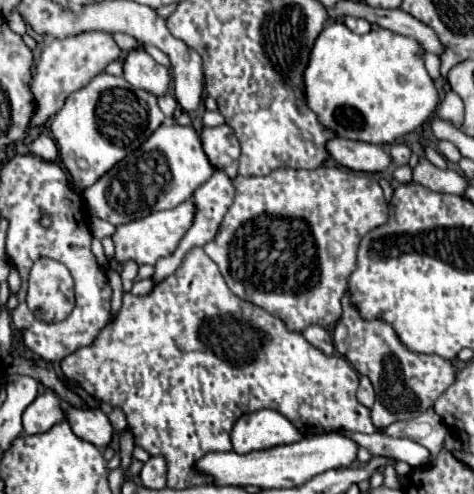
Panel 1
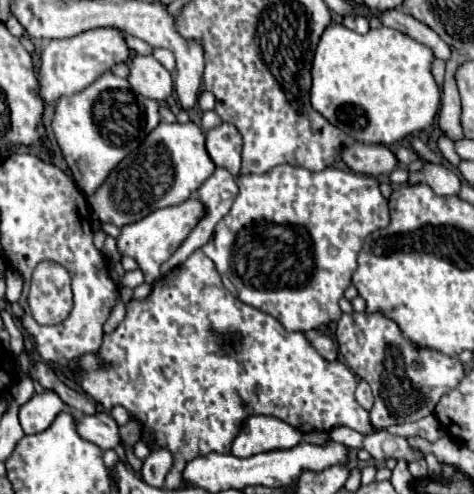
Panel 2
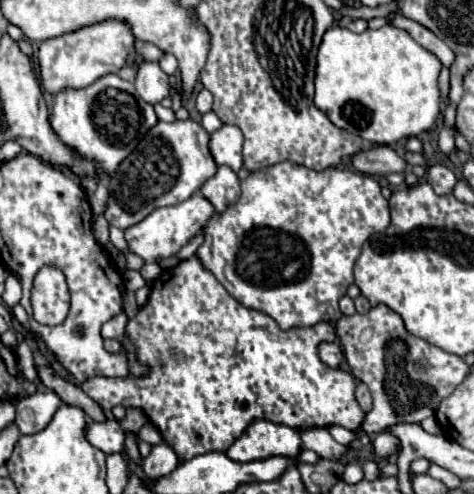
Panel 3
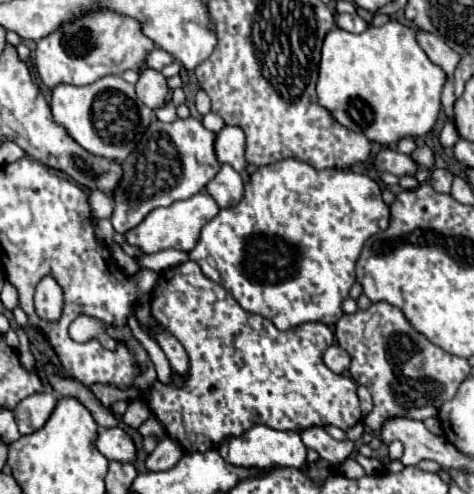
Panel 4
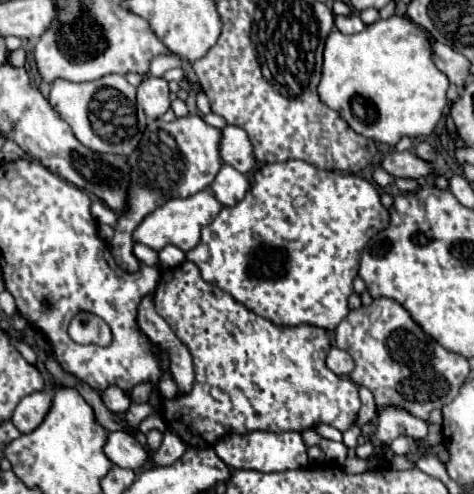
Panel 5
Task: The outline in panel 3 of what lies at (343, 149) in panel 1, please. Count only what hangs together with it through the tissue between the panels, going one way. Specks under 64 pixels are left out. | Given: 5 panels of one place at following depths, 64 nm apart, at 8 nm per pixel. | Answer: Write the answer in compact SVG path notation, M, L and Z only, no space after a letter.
M378 146L372 150L362 150L352 158L352 164L358 172L364 174L390 174L390 172L404 172L406 160L398 156L390 146Z

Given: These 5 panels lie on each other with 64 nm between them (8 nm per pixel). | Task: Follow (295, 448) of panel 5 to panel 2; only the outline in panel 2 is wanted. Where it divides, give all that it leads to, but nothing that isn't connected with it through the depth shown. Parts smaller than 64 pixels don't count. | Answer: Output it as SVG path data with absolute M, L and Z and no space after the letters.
M250 416L232 444L232 456L248 458L260 452L290 450L302 442L302 432L272 416Z

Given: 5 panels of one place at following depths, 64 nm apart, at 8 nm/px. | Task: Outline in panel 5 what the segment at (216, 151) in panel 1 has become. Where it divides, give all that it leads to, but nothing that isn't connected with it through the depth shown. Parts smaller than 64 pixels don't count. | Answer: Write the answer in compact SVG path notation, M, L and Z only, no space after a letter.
M226 126L222 130L220 156L224 164L230 164L242 174L252 172L256 168L252 142L248 140L248 134L240 126Z

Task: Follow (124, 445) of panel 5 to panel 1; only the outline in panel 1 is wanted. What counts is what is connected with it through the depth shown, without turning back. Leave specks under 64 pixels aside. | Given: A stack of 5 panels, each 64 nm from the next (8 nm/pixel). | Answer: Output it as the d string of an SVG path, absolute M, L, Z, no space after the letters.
M72 406L68 408L66 418L78 438L92 442L98 448L106 448L116 432L102 410L80 410Z

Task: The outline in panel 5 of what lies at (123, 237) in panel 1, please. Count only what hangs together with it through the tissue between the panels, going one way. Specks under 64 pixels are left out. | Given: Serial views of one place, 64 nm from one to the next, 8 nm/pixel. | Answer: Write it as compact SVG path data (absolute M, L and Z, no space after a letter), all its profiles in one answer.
M202 190L202 192L198 192L194 196L188 196L188 198L172 198L166 204L162 204L160 208L156 208L152 214L148 214L138 224L138 228L134 230L132 238L134 238L134 242L150 246L152 250L162 250L164 246L174 244L180 250L188 252L200 242L202 226L210 224L220 214L220 210L222 210L222 204L208 190Z

